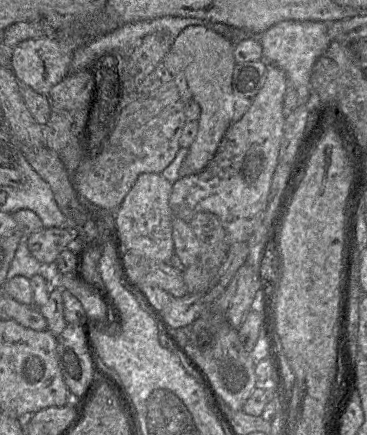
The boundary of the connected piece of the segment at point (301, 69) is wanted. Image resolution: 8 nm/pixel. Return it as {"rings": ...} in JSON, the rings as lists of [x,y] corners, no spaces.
{"rings":[[[285,20],[271,26],[258,38],[263,48],[263,59],[268,64],[278,66],[285,73],[289,86],[297,91],[297,106],[306,105],[311,93],[312,68],[331,42],[328,35],[328,23]]]}

